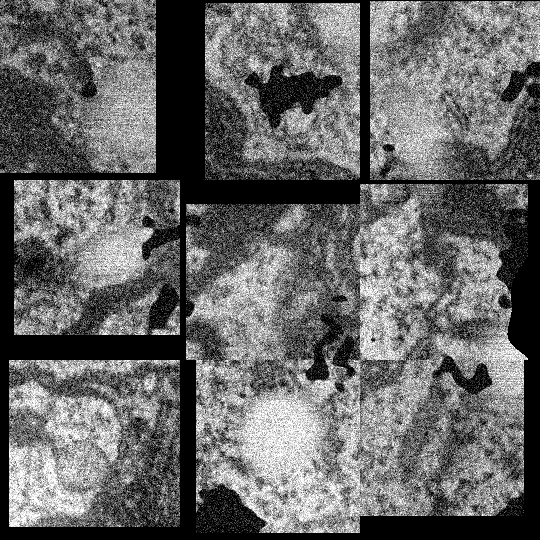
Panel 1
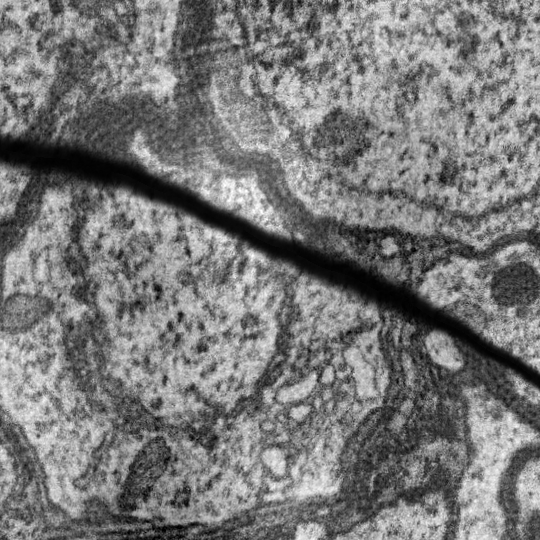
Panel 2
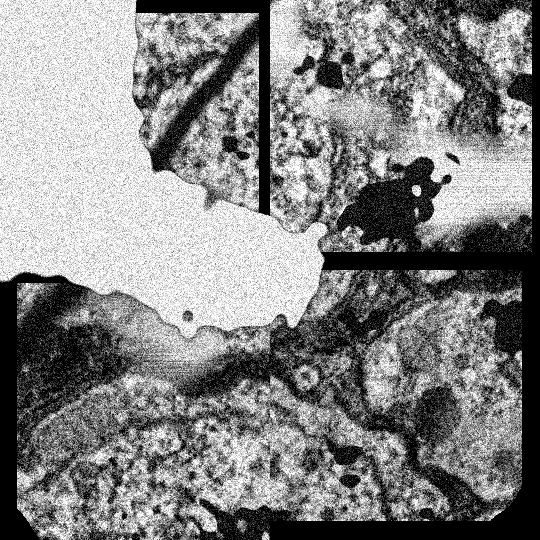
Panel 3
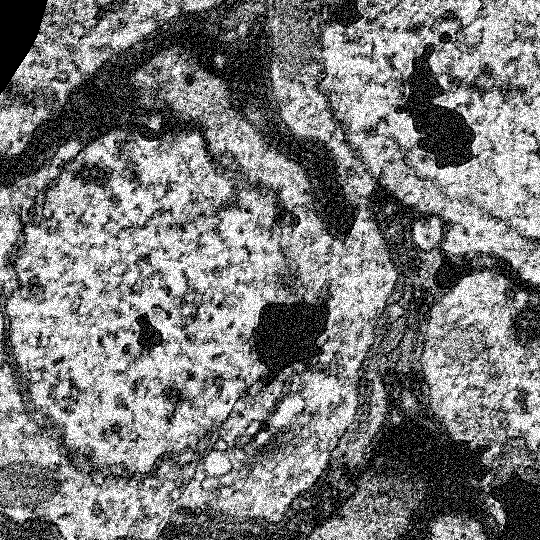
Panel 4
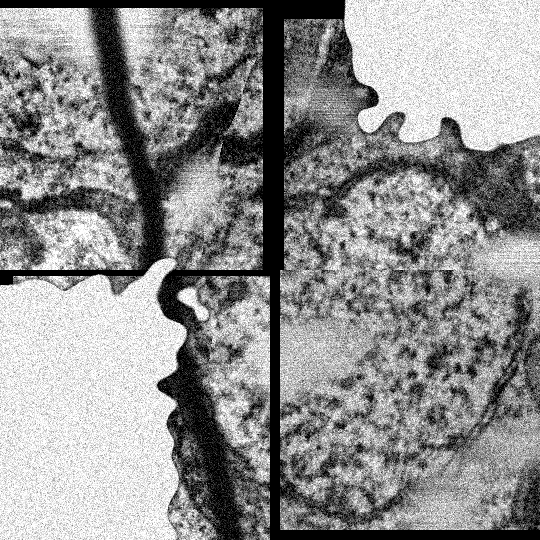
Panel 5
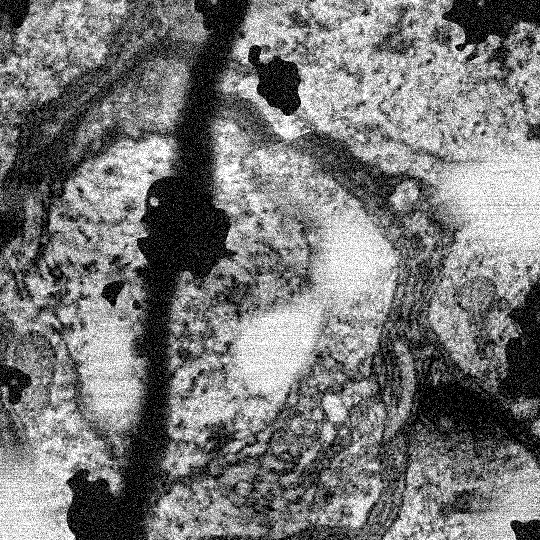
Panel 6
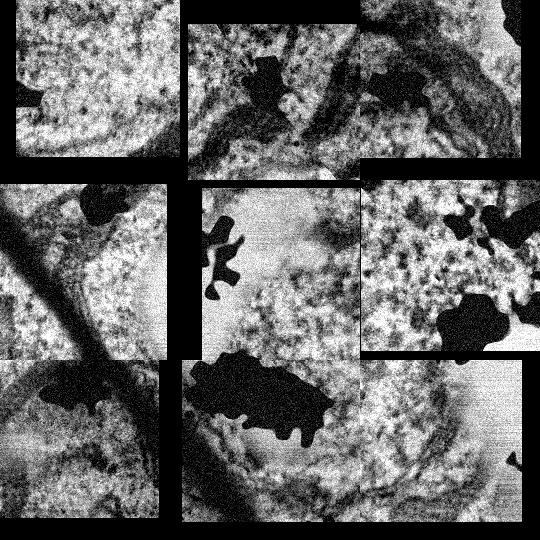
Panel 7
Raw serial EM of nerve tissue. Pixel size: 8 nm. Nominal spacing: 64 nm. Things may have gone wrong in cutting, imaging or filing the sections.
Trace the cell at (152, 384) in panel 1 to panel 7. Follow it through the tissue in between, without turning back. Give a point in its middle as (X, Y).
(70, 208)

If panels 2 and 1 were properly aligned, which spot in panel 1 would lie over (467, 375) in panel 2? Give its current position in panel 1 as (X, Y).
(265, 238)

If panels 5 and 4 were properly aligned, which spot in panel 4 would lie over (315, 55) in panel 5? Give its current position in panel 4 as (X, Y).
(281, 26)

